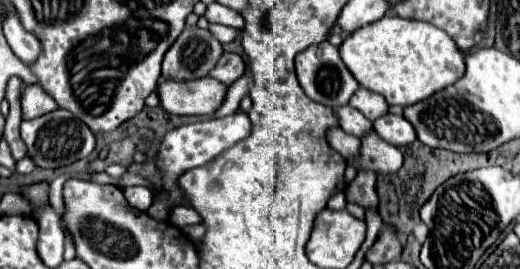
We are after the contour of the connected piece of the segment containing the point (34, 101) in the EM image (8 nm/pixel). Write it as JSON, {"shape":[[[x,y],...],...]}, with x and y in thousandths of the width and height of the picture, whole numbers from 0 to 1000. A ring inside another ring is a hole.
{"shape":[[[52,316],[40,346],[40,413],[44,442],[67,442],[94,413],[106,413],[110,383],[94,346],[87,346],[75,316]]]}

